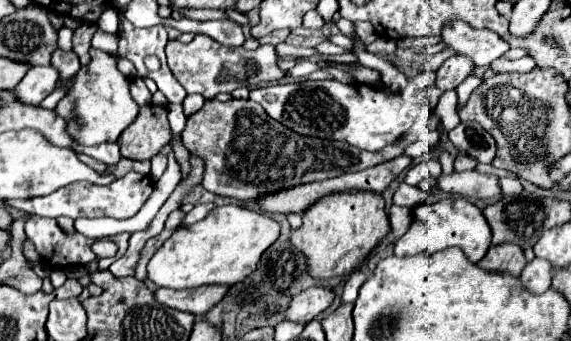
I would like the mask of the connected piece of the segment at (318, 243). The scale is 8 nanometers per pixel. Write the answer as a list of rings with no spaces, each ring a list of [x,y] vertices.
[[[332,193],[322,201],[310,205],[302,213],[302,225],[292,231],[292,245],[308,259],[310,275],[328,279],[348,275],[362,265],[362,259],[384,239],[390,231],[390,221],[384,211],[384,197],[380,193]]]

